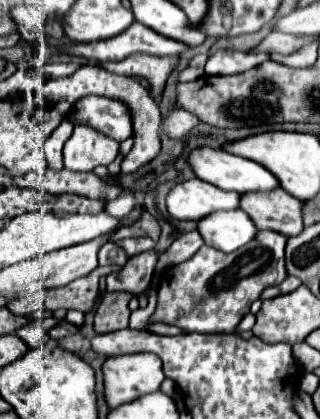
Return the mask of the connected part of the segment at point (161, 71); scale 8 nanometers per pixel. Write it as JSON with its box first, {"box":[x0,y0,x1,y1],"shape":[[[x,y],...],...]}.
{"box":[88,55,178,101],"shape":[[[130,55],[128,59],[120,61],[120,63],[100,63],[100,61],[88,61],[90,65],[100,65],[110,73],[118,73],[118,75],[138,75],[138,77],[146,77],[146,81],[150,83],[150,95],[152,99],[160,101],[162,99],[162,91],[164,91],[164,83],[168,73],[174,69],[178,57],[156,57],[156,55]]]}

